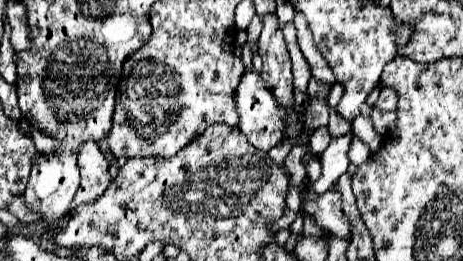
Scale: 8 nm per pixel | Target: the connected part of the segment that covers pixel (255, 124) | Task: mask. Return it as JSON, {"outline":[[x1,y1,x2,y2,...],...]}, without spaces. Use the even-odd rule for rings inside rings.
{"outline":[[252,71,242,77,238,89,236,89,236,111,240,117,238,129,248,137,250,145,256,149,268,152,272,147,284,138,286,111,278,109,278,103,274,101,274,95,270,89,266,89,260,73]]}

